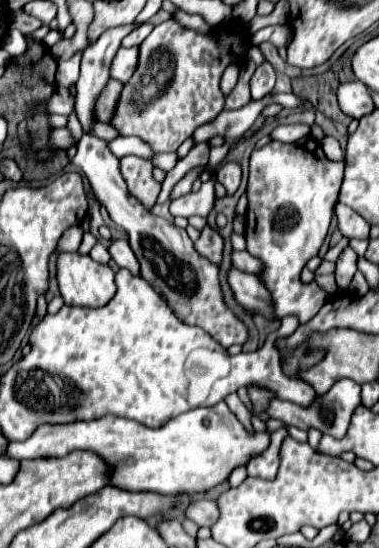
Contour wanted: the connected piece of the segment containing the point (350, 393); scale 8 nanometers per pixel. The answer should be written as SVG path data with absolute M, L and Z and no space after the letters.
M343 379L343 381L337 381L325 395L319 395L315 405L311 405L311 407L299 407L299 405L289 403L289 401L273 399L273 401L269 401L265 413L269 417L273 417L273 419L281 419L285 425L295 425L295 427L299 427L303 431L307 431L309 427L315 427L315 429L319 429L325 435L341 439L347 433L349 419L351 419L353 411L359 405L361 405L361 387L355 381L351 381L351 379Z

